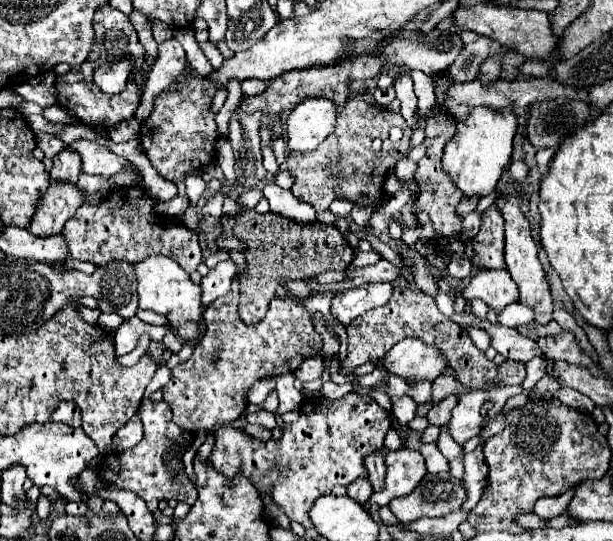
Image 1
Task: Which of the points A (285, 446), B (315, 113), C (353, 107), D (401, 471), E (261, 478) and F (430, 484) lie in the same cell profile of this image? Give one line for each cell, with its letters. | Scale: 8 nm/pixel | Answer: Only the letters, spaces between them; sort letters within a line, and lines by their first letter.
A E
B
C
D
F

